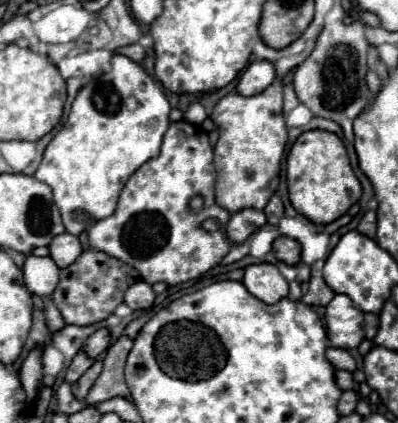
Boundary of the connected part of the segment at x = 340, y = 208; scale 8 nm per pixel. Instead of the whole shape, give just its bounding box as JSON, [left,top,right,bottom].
[287,130,361,226]

